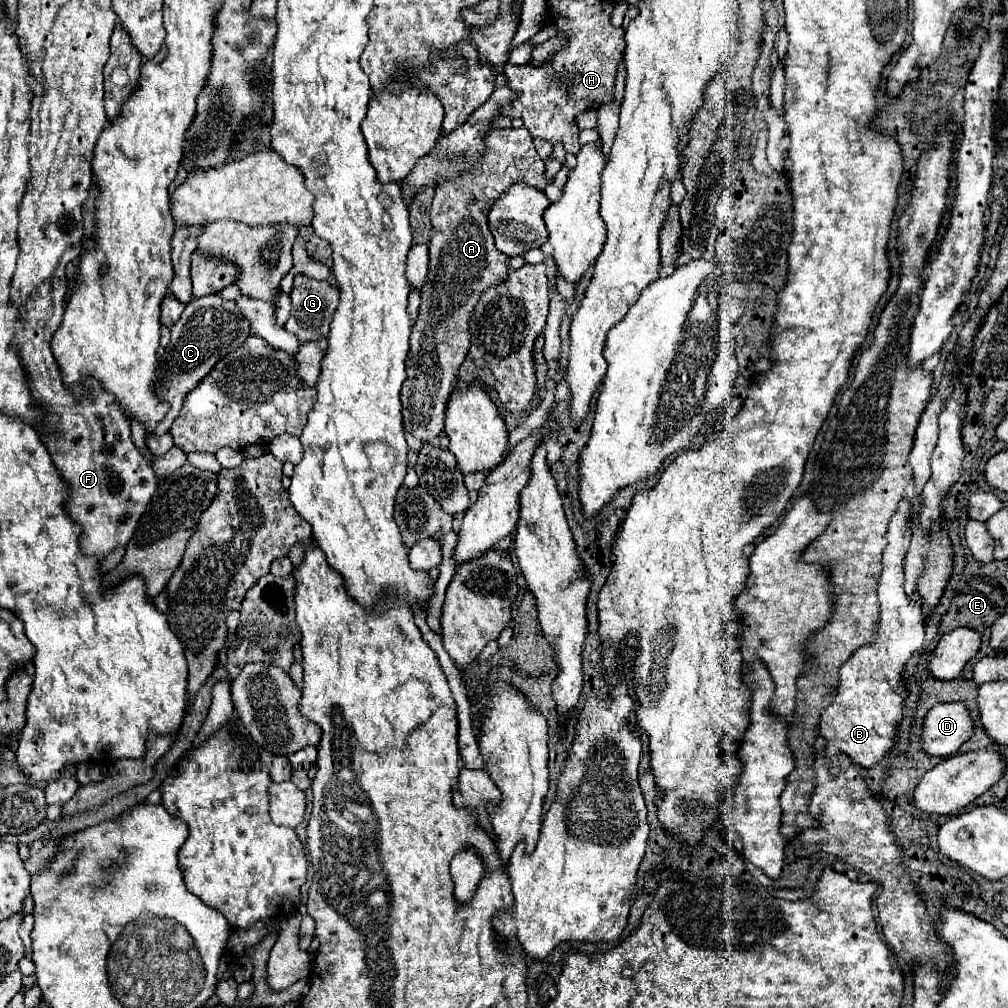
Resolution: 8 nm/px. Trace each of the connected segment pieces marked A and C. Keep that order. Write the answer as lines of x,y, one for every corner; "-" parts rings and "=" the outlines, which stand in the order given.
492,128
484,136
484,154
478,164
472,164
466,172
454,178
440,180
436,186
436,194
432,200
432,240
428,244
430,248
430,268
428,278
422,288
422,304
420,304
420,316
416,324
412,326
410,336
410,352
406,360
408,378
402,384
402,416
404,416
404,428
422,442
432,442
436,436
440,436
444,426
444,408
450,392
454,390
458,370
468,354
470,348
470,320
474,314
474,308
482,296
484,290
500,286
508,276
508,256
502,254
488,228
488,214
492,206
500,200
500,196
514,184
534,184
534,188
544,190
548,182
542,178
544,174
544,162
536,154
532,134
528,128
=
204,296
194,298
184,308
178,322
172,326
172,340
166,346
166,354
160,360
158,374
156,374
156,396
164,400
170,410
164,416
164,420
158,422
154,428
154,436
162,436
170,430
174,418
180,414
184,398
196,388
196,384
214,368
214,364
224,358
228,352
234,352
244,340
252,334
252,328
248,328
248,320
240,316
240,310
236,308
236,302
232,300
220,300
218,296

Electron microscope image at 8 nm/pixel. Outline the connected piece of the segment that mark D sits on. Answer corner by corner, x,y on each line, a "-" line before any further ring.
936,704
922,724
922,748
928,756
948,758
972,736
972,718
964,704

